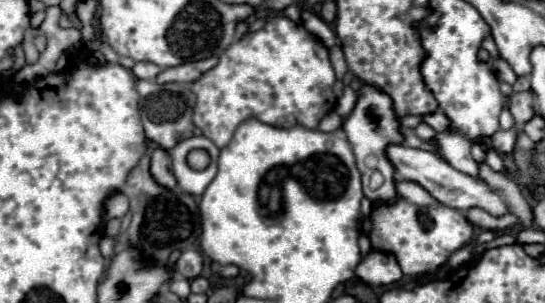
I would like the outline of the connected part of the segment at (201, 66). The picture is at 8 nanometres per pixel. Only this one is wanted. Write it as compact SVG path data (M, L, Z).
M207 57L205 61L193 61L189 65L177 65L177 67L169 67L169 69L163 69L159 75L157 75L157 83L193 83L197 81L205 71L209 71L211 67L217 65L217 57Z

